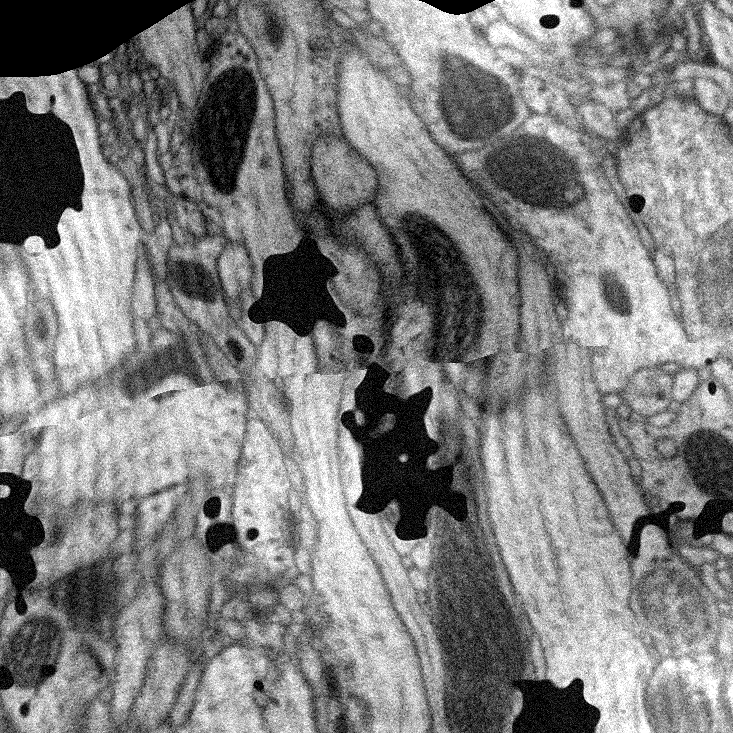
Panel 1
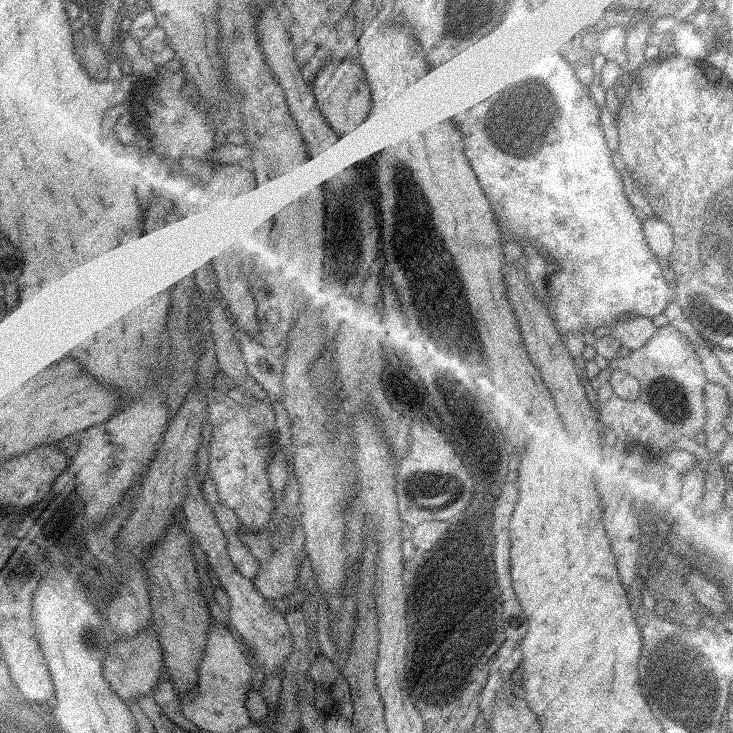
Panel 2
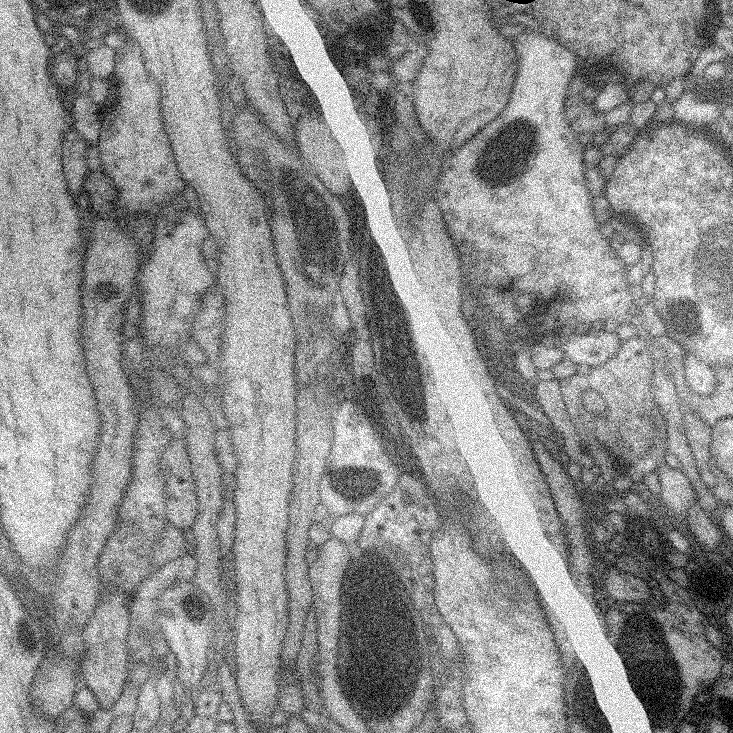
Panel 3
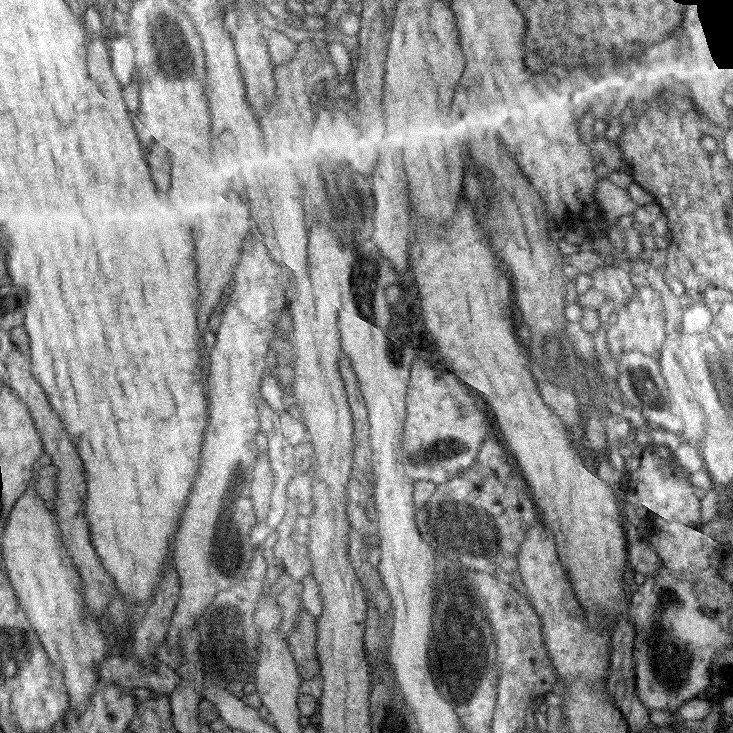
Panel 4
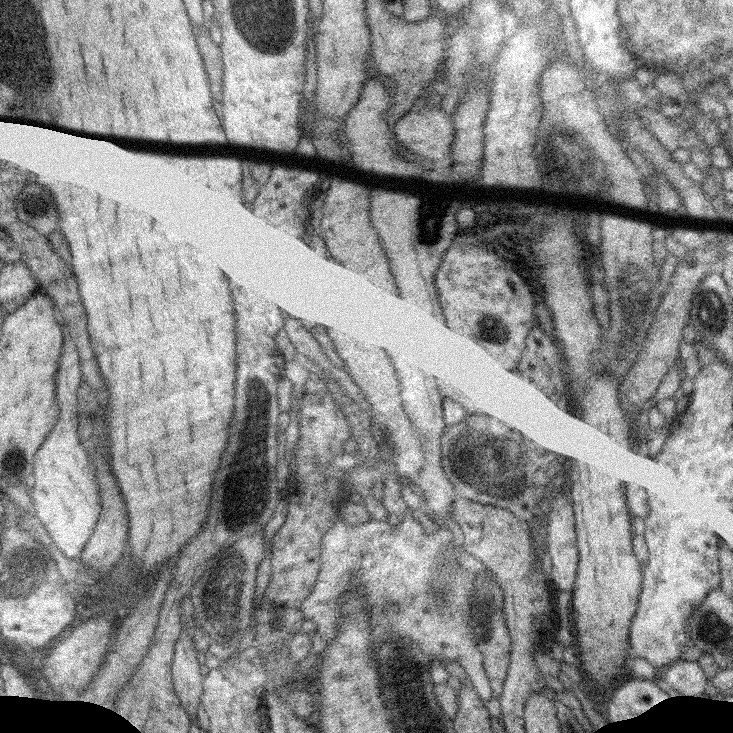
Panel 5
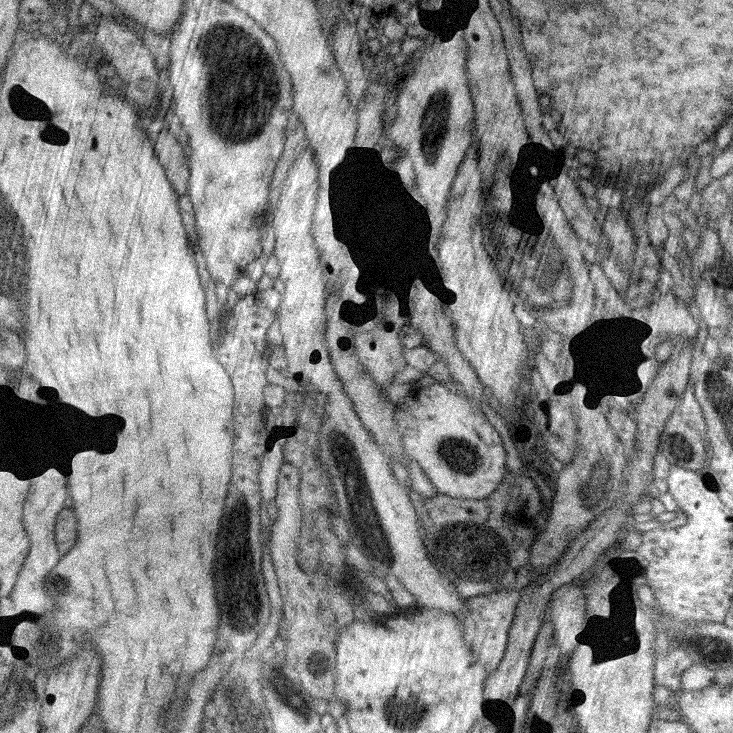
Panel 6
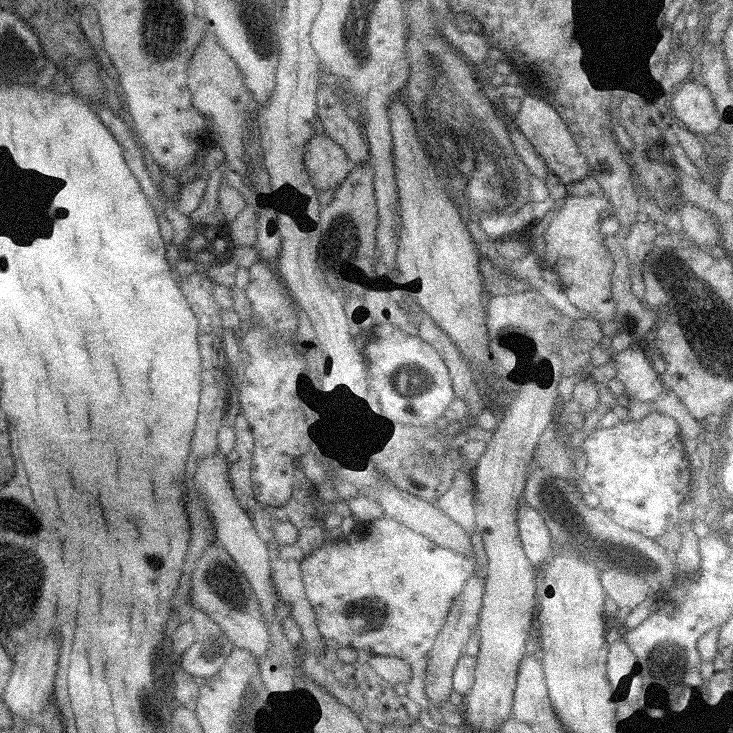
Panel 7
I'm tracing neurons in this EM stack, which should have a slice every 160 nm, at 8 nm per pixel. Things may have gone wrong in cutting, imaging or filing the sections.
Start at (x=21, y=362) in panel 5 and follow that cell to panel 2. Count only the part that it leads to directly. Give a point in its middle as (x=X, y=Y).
(x=23, y=408)

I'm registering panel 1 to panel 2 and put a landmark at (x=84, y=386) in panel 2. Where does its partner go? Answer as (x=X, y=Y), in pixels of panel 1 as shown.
(x=122, y=451)

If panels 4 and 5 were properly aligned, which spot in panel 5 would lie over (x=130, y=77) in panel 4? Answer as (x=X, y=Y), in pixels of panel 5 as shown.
(x=218, y=14)

